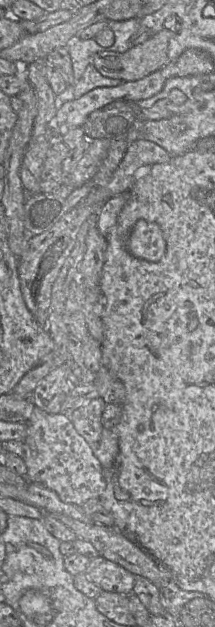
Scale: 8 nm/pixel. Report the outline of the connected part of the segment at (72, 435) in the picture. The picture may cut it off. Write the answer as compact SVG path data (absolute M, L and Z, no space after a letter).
M35 406L26 424L27 436L23 440L22 458L27 473L24 477L53 490L65 503L82 505L87 500L99 498L106 487L105 469L90 445L75 429L69 414L51 414Z

